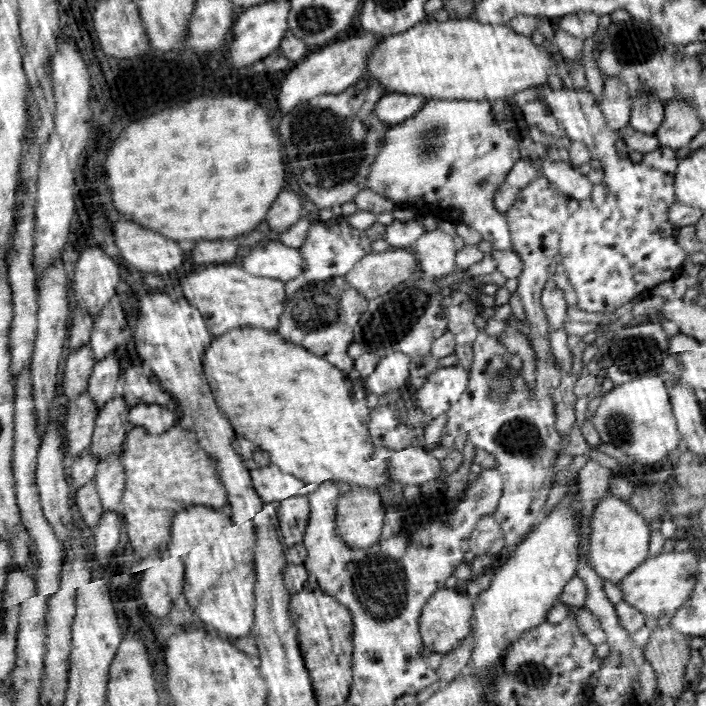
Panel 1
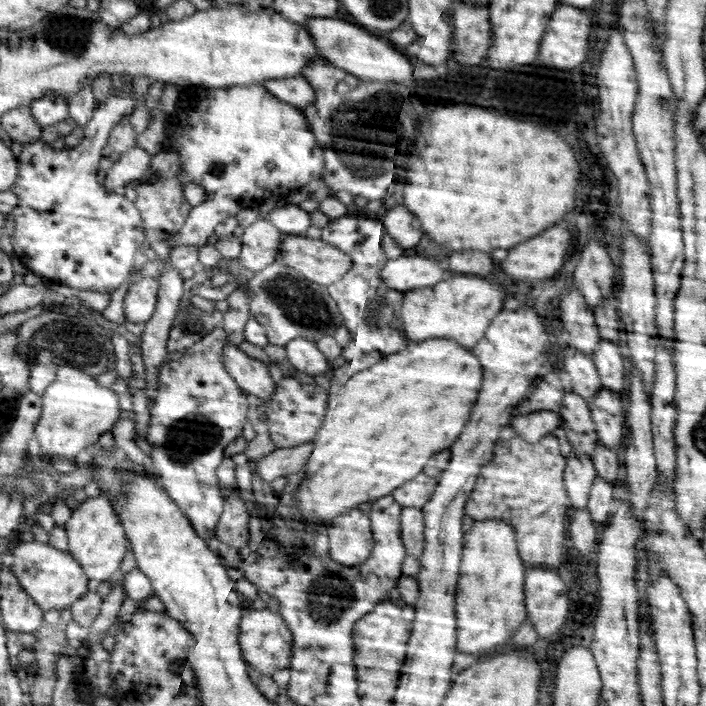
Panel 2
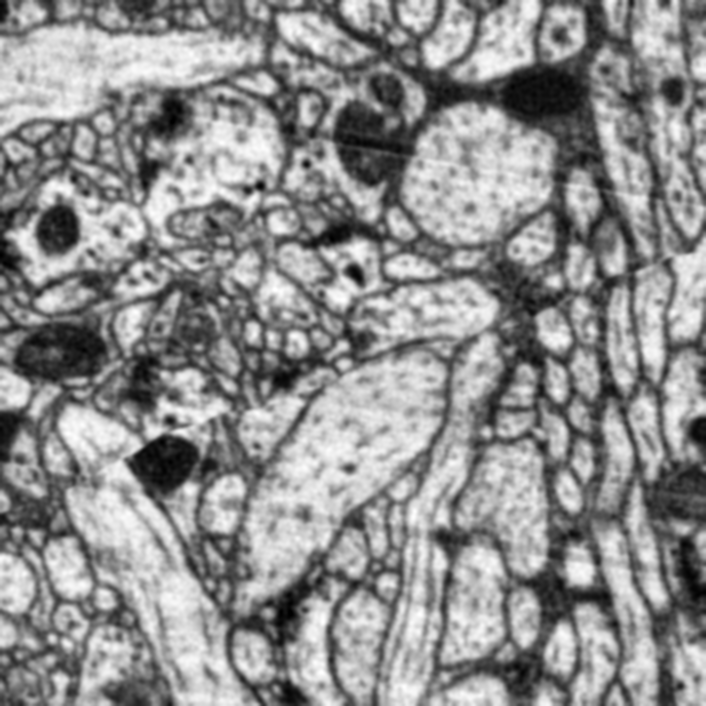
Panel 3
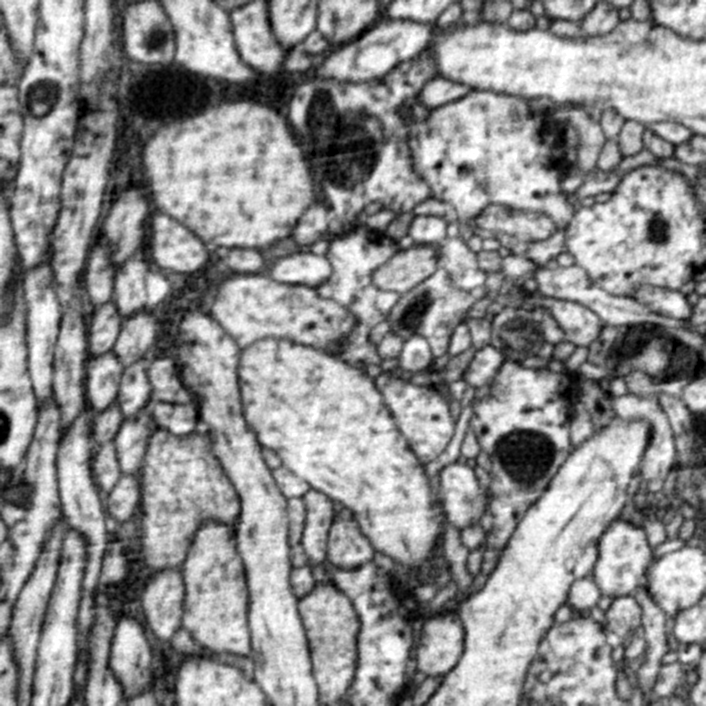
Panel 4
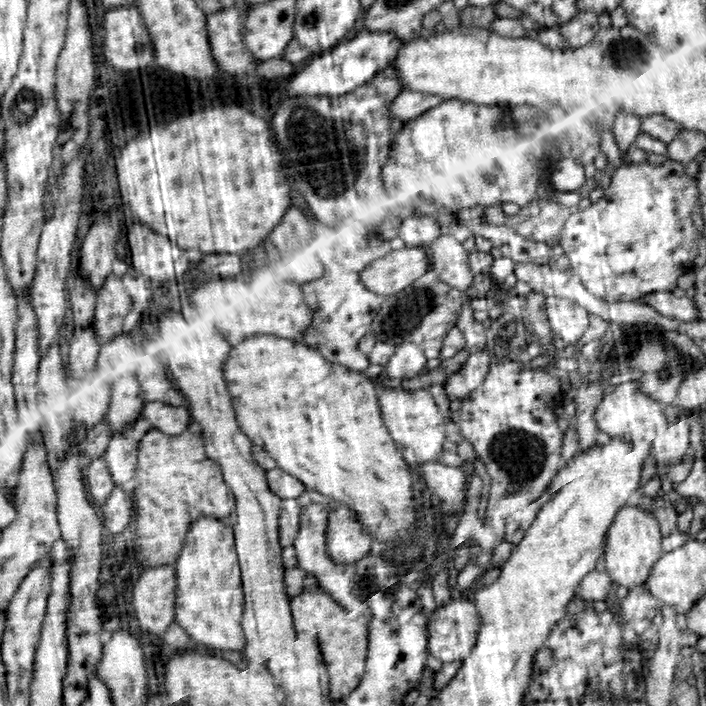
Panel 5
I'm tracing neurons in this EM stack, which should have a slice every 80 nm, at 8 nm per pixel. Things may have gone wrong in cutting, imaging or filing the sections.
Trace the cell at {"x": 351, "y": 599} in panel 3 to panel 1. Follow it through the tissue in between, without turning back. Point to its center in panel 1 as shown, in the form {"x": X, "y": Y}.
{"x": 328, "y": 627}

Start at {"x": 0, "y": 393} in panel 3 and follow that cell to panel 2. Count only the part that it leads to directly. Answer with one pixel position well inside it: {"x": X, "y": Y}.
{"x": 14, "y": 371}

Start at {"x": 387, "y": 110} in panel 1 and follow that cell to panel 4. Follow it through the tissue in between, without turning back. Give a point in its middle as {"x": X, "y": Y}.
{"x": 440, "y": 92}

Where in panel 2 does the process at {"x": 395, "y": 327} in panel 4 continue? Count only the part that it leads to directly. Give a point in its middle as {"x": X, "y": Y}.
{"x": 287, "y": 306}

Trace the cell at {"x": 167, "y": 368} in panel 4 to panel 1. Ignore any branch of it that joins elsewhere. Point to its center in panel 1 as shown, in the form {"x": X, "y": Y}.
{"x": 139, "y": 390}

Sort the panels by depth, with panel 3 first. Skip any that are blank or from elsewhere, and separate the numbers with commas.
3, 4, 5, 2, 1

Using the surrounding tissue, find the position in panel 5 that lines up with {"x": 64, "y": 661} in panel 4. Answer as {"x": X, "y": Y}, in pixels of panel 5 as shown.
{"x": 60, "y": 663}

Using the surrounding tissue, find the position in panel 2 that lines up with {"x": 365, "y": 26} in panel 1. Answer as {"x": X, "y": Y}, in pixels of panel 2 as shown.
{"x": 335, "y": 13}

